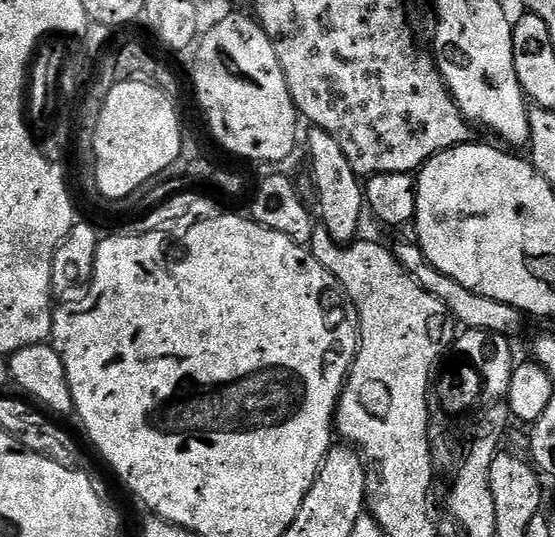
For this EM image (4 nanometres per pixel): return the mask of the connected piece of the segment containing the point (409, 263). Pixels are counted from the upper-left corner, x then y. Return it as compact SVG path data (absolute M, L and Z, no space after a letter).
M415 242L400 244L394 248L394 255L402 266L402 270L406 270L406 274L410 274L410 278L414 278L414 282L418 282L418 286L422 286L422 290L434 294L434 298L438 298L438 302L442 302L442 306L446 306L449 317L461 329L473 328L483 332L493 332L495 336L512 338L515 337L515 332L523 326L524 320L526 321L525 313L519 312L514 306L506 306L506 302L494 302L494 298L474 294L474 290L466 290L466 286L454 282L454 278L442 274L442 270L438 270L429 262L419 244Z

